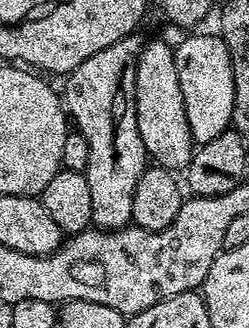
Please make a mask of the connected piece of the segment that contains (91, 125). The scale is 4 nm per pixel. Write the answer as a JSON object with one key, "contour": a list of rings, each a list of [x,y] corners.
{"contour":[[[137,34],[125,36],[107,46],[107,50],[91,54],[91,58],[79,62],[79,66],[75,66],[75,70],[64,77],[63,103],[68,119],[75,125],[76,131],[87,138],[87,166],[84,173],[87,187],[91,189],[91,218],[101,230],[123,228],[132,221],[135,188],[139,186],[139,178],[147,167],[143,138],[139,138],[139,122],[135,114],[135,70],[143,47],[143,40],[139,37]]]}

